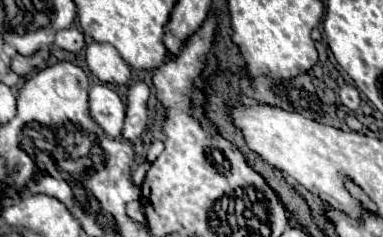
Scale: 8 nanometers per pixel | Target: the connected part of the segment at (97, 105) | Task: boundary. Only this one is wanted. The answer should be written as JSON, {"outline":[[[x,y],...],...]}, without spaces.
{"outline":[[[98,83],[90,87],[88,93],[88,103],[90,103],[90,113],[94,121],[114,139],[122,137],[122,127],[124,127],[124,117],[126,117],[126,105],[122,99],[106,85]]]}

